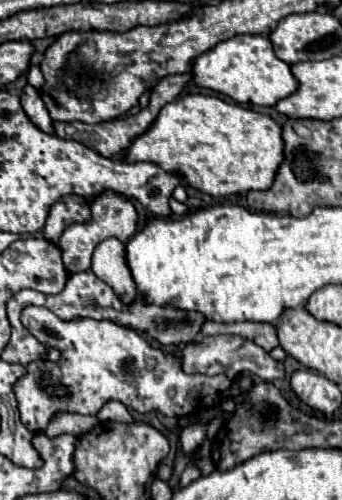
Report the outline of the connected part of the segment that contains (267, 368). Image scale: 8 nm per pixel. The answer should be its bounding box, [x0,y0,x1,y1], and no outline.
[180,336,284,380]

